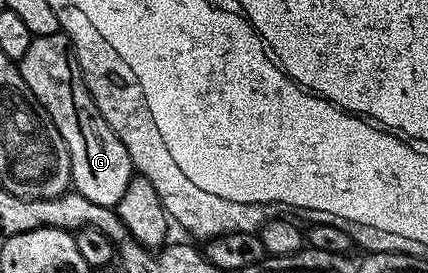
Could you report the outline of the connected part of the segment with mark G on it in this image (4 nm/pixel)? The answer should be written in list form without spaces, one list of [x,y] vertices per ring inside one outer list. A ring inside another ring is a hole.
[[[64,32],[34,37],[31,48],[27,48],[25,55],[19,59],[19,69],[27,88],[31,88],[31,92],[37,97],[41,107],[51,116],[55,128],[59,128],[59,136],[63,136],[67,144],[73,177],[72,189],[76,193],[87,196],[91,204],[116,208],[119,200],[123,200],[123,192],[127,192],[127,184],[135,176],[135,167],[127,148],[107,124],[107,120],[103,120],[95,100],[89,95],[77,63],[77,54],[73,51],[73,42]]]

